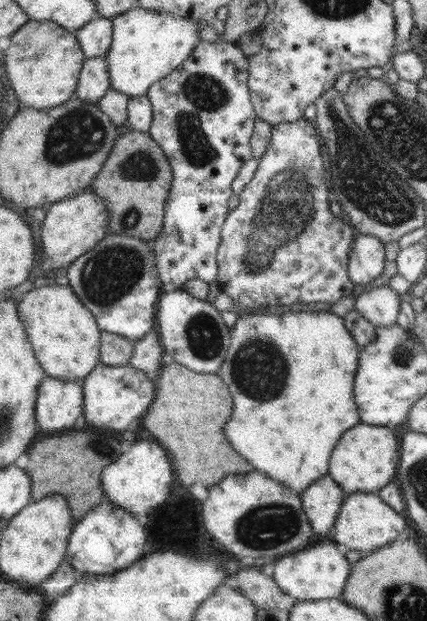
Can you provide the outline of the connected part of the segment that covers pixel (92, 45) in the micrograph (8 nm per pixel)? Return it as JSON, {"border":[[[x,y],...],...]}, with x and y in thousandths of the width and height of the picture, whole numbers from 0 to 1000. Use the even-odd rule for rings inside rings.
{"border":[[[222,29],[173,53],[201,95],[244,90],[265,71],[262,31]]]}

